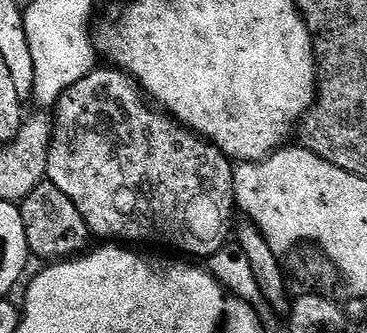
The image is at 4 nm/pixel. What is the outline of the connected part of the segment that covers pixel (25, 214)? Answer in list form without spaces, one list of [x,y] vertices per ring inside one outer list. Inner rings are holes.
[[[50,182],[39,184],[19,204],[21,222],[25,222],[27,250],[32,257],[40,256],[43,262],[58,262],[88,251],[93,237],[81,210],[61,194]],[[88,243],[88,244],[87,244]]]

